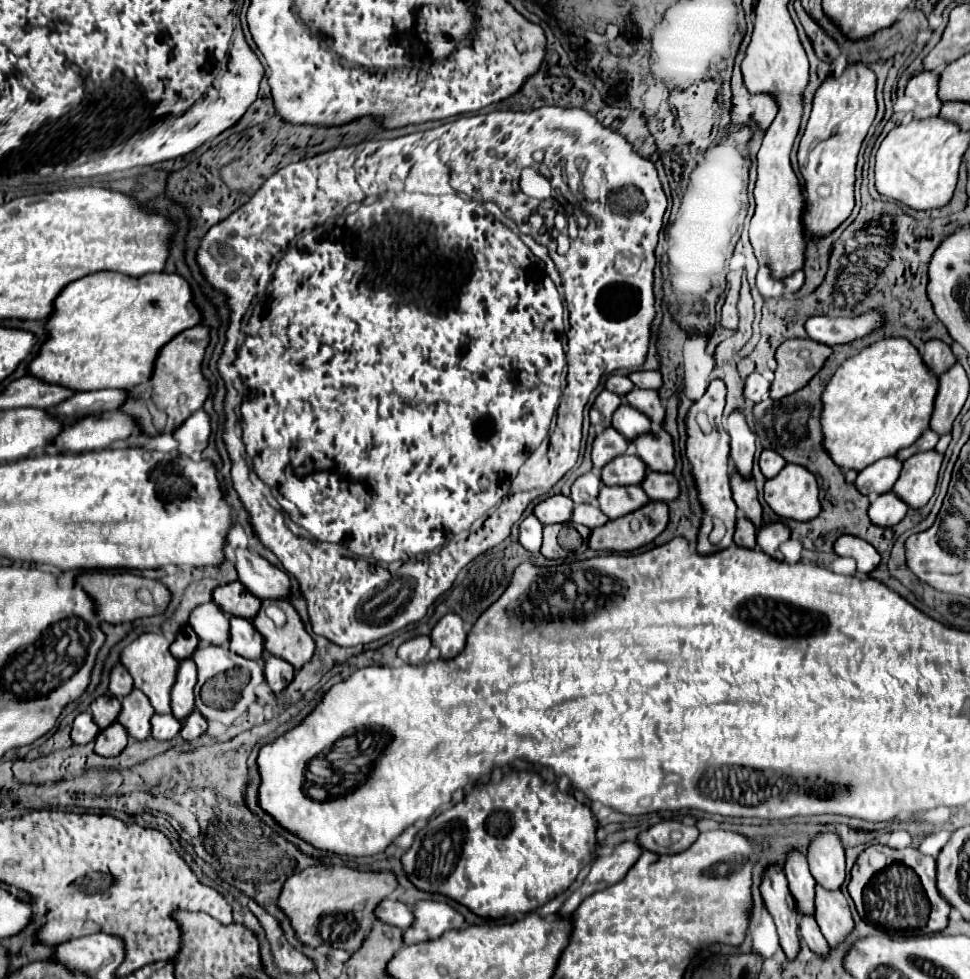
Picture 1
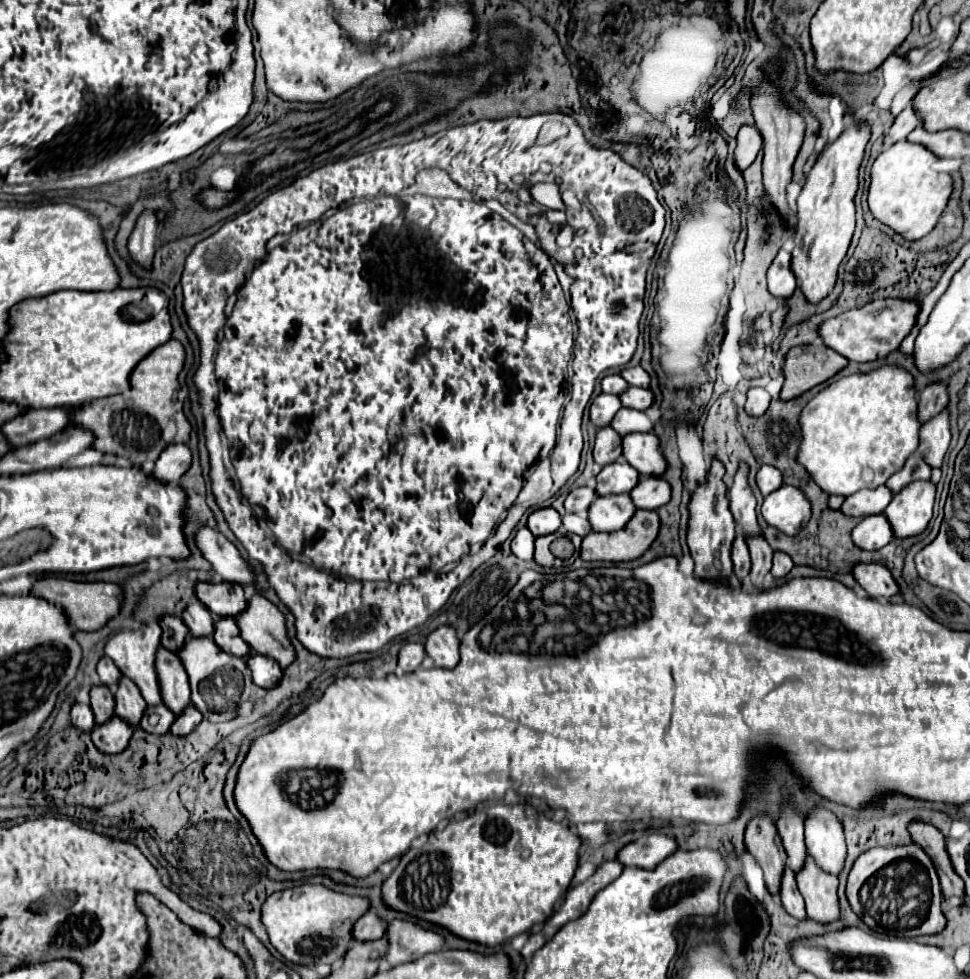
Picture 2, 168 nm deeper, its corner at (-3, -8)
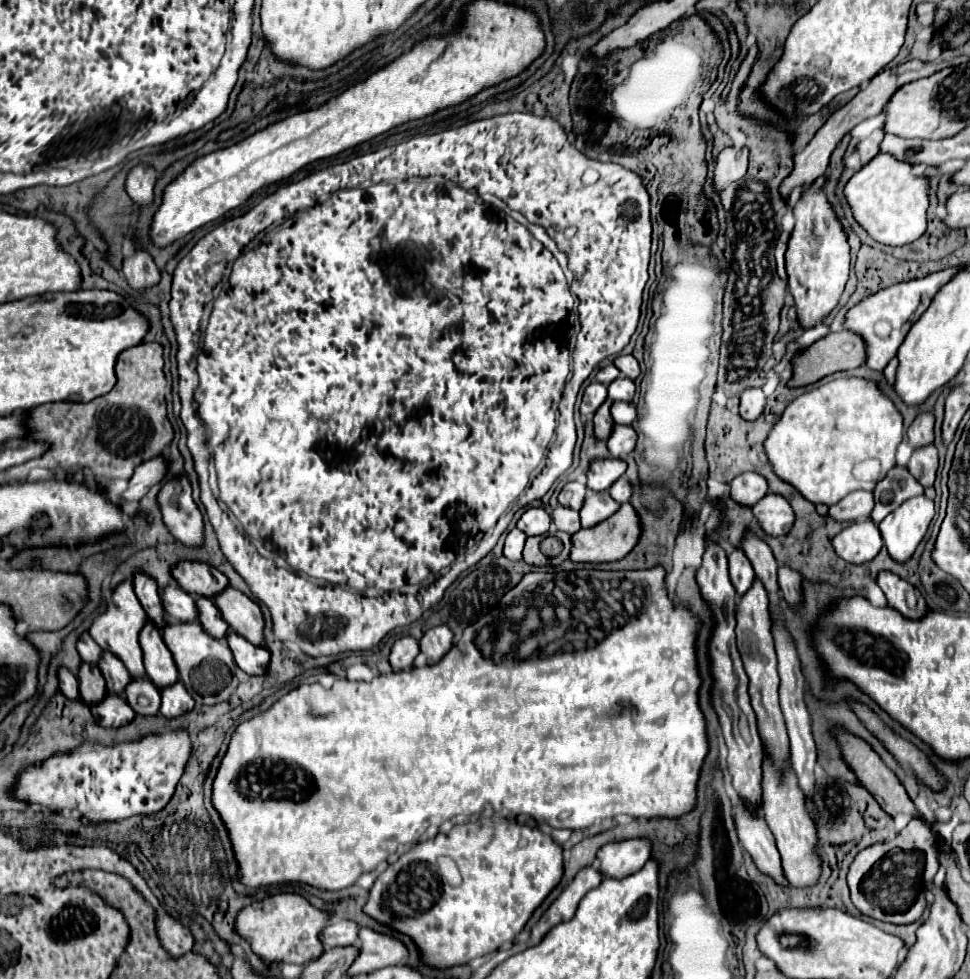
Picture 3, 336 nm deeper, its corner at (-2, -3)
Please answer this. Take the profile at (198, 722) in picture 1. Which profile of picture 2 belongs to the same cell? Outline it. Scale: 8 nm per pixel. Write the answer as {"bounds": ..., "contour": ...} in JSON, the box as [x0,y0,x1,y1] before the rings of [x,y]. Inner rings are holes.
{"bounds":[170,705,202,735],"contour":[[[188,705],[188,707],[176,717],[176,721],[170,725],[170,731],[172,731],[174,735],[188,735],[200,721],[202,721],[200,711],[198,711],[194,705]]]}

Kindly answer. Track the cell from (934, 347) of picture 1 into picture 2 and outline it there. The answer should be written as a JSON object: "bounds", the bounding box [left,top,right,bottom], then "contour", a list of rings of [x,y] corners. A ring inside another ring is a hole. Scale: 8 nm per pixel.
{"bounds":[918,383,948,425],"contour":[[[930,383],[918,397],[918,421],[924,425],[944,411],[948,403],[948,391],[944,383]]]}

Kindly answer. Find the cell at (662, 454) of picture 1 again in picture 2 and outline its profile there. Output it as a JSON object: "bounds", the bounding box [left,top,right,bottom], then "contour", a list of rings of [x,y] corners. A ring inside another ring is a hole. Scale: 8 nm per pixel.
{"bounds":[622,433,666,475],"contour":[[[630,433],[622,437],[622,455],[640,475],[662,475],[666,461],[658,445],[654,433]]]}

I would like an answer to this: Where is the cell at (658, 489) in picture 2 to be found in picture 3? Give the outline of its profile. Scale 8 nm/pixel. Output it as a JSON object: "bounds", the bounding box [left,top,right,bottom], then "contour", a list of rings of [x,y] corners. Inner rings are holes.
{"bounds":[609,476,633,504],"contour":[[[621,476],[621,478],[609,488],[609,494],[611,494],[611,498],[617,500],[619,504],[625,504],[625,502],[629,502],[631,496],[633,496],[633,482],[627,480],[625,476]]]}

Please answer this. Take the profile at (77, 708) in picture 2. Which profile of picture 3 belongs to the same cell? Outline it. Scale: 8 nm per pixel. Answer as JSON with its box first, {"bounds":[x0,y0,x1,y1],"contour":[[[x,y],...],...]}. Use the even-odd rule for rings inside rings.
{"bounds":[59,668,79,700],"contour":[[[67,668],[59,670],[59,688],[61,688],[61,694],[65,694],[65,698],[79,700],[79,682]]]}

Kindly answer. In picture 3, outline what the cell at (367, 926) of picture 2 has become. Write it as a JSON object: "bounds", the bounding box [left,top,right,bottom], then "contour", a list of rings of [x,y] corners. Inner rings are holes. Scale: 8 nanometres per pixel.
{"bounds":[321,920,359,948],"contour":[[[335,920],[327,926],[325,934],[321,934],[321,940],[327,948],[331,946],[351,946],[359,936],[359,924],[351,920]]]}

